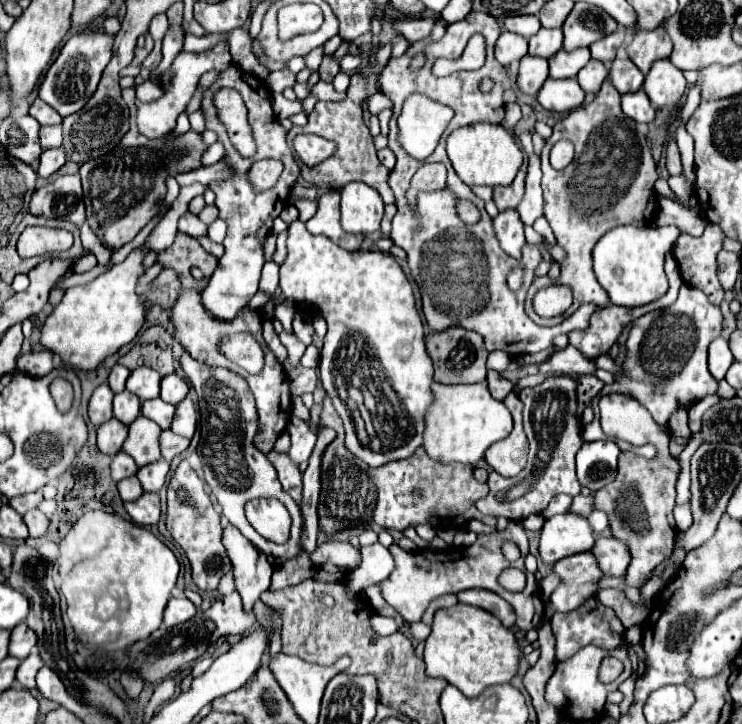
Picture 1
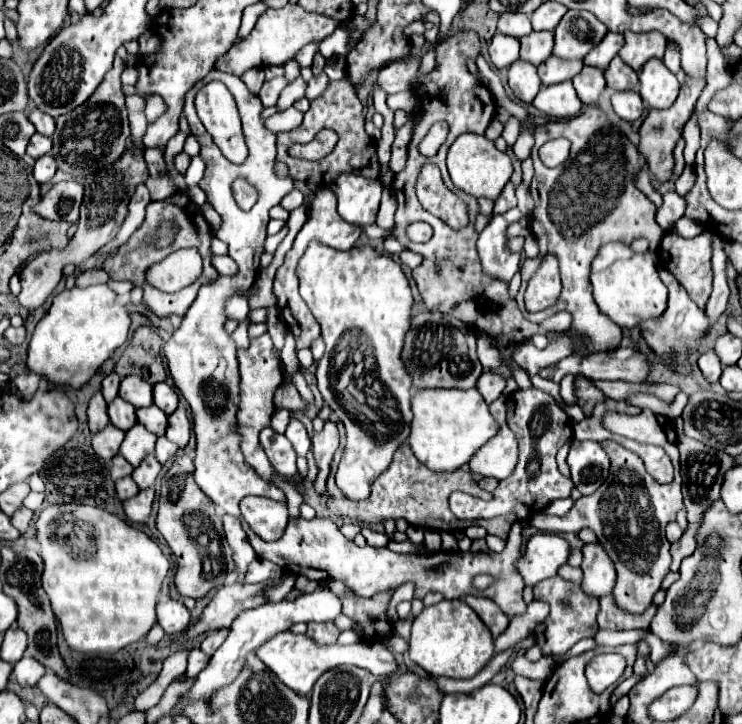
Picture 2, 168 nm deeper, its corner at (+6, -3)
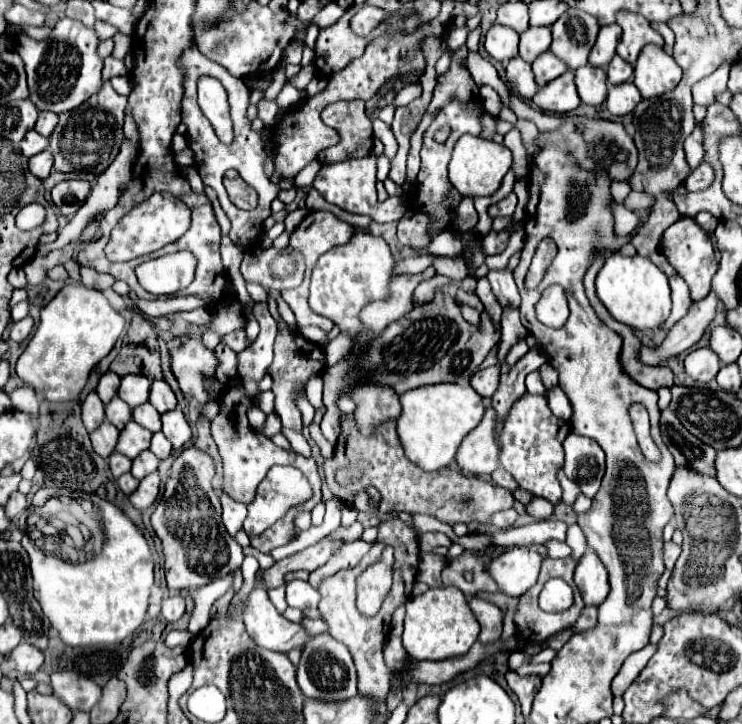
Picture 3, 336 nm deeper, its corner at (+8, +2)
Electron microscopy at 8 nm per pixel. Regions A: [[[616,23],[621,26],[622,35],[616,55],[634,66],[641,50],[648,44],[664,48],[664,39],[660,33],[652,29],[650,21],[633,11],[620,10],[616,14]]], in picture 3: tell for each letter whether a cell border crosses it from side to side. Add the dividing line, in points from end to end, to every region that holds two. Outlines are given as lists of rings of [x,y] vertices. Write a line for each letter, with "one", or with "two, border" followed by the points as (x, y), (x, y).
A: one

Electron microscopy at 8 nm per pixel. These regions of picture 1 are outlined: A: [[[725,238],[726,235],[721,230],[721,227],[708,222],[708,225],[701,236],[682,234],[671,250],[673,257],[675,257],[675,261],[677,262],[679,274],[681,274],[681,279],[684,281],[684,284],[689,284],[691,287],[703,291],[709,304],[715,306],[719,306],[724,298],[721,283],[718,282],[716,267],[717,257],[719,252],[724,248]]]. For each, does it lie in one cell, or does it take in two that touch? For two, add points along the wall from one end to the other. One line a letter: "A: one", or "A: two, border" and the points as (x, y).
A: one

